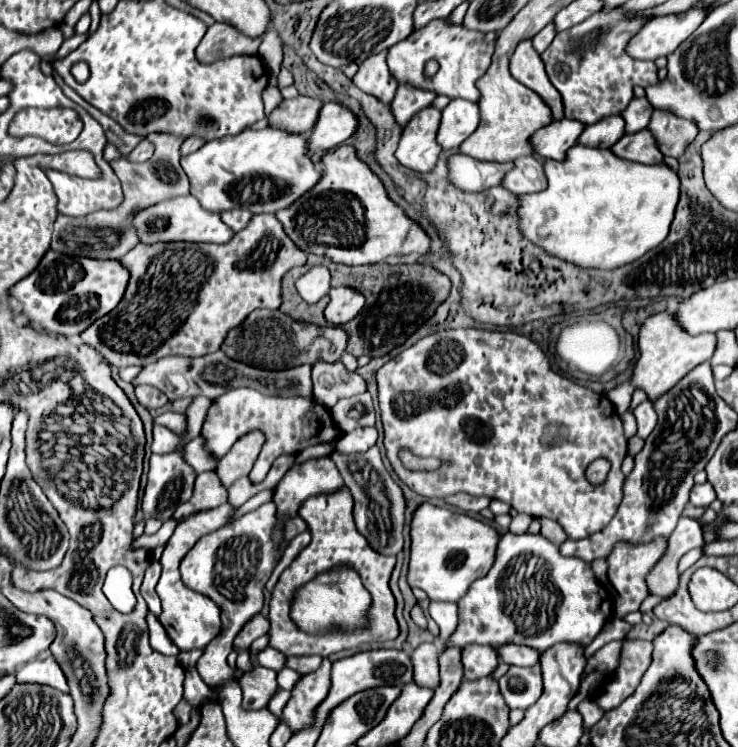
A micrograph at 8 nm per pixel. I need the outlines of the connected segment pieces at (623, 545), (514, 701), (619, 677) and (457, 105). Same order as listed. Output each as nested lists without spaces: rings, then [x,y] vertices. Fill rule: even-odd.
[[[656,538],[650,544],[628,544],[628,542],[620,542],[620,544],[616,544],[614,552],[606,558],[608,566],[610,566],[608,568],[608,578],[610,578],[612,586],[618,592],[618,598],[614,602],[614,612],[616,612],[618,618],[624,618],[628,612],[636,612],[640,608],[640,604],[648,596],[646,576],[654,568],[654,564],[662,558],[664,550],[666,550],[666,540],[664,538]]]
[[[510,666],[510,670],[500,678],[500,694],[510,708],[526,710],[528,706],[532,706],[542,694],[540,666]]]
[[[628,640],[620,656],[620,666],[612,674],[612,680],[602,686],[594,700],[604,708],[612,710],[620,706],[640,684],[644,670],[650,666],[652,642],[646,640]]]
[[[452,100],[442,110],[438,144],[444,146],[444,150],[458,148],[478,128],[478,120],[478,104],[470,100]]]

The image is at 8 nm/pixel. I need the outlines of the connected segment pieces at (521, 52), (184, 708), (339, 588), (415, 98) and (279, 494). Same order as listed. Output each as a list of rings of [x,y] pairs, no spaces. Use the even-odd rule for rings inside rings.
[[[520,40],[520,44],[516,44],[516,48],[510,56],[508,70],[518,82],[522,82],[530,90],[534,90],[550,106],[554,120],[564,118],[562,98],[560,98],[558,90],[552,88],[552,84],[546,76],[544,64],[542,64],[538,52],[532,48],[530,40]]]
[[[182,700],[182,702],[176,706],[176,710],[174,710],[174,716],[176,716],[178,724],[188,724],[188,722],[190,722],[190,712],[192,712],[192,710],[194,710],[194,706],[188,704],[186,700]]]
[[[338,566],[332,572],[320,574],[318,580],[308,582],[298,594],[296,602],[292,604],[292,620],[312,634],[322,634],[328,628],[344,626],[344,628],[360,628],[368,620],[368,608],[370,608],[370,594],[364,588],[359,574],[348,566]],[[320,578],[324,578],[324,584],[320,584]]]
[[[398,86],[396,90],[396,96],[392,100],[392,114],[396,118],[396,122],[400,126],[406,126],[408,120],[418,112],[422,110],[424,106],[430,106],[432,100],[436,98],[436,94],[432,94],[430,90],[420,90],[420,88],[414,88],[414,86]]]
[[[328,456],[294,464],[274,490],[274,504],[280,512],[278,516],[282,520],[292,514],[296,516],[306,498],[316,494],[332,494],[332,490],[338,490],[340,486],[344,486],[344,482]]]

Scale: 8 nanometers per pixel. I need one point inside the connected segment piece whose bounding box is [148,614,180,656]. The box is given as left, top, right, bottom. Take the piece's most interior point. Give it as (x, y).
(159, 640)

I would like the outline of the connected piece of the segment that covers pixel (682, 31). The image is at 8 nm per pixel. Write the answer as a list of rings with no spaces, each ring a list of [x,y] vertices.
[[[708,8],[652,18],[628,44],[628,54],[638,60],[656,60],[672,54],[706,18]]]

